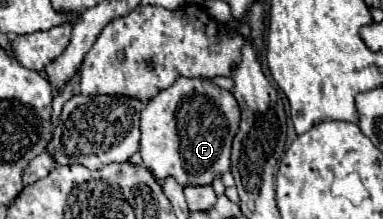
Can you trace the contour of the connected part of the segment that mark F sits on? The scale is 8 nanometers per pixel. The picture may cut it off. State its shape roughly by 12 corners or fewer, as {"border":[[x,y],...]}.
{"border":[[175,80],[141,114],[157,180],[229,170],[239,106],[211,80]]}

